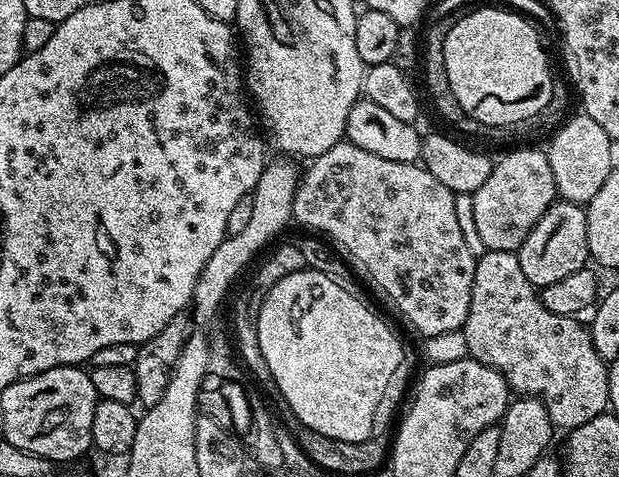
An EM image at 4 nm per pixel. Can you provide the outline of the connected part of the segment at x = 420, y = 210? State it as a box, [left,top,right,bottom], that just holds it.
[293,141,478,337]

